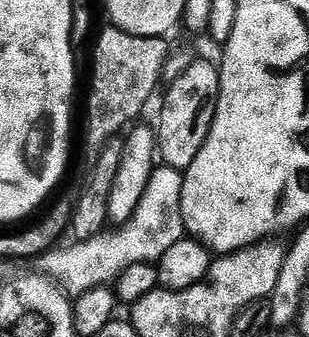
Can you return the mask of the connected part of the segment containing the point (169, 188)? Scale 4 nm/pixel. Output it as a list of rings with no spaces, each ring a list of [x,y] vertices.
[[[163,164],[157,165],[146,184],[146,192],[142,192],[142,200],[138,200],[131,211],[132,219],[121,230],[113,234],[97,234],[85,242],[76,242],[69,250],[62,251],[60,258],[49,257],[47,269],[63,287],[65,295],[79,296],[107,287],[115,283],[126,268],[139,262],[155,263],[167,250],[174,248],[174,244],[178,244],[186,234],[180,207],[183,183],[184,175],[181,171]]]

